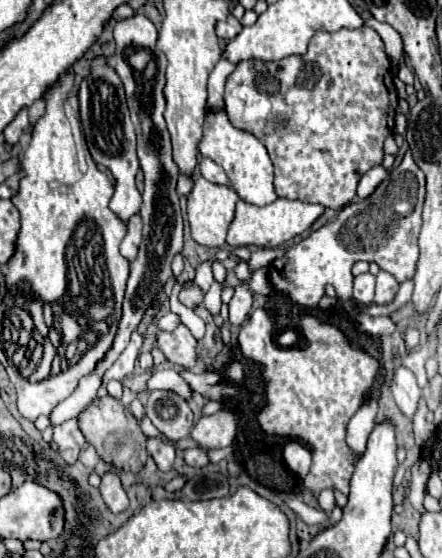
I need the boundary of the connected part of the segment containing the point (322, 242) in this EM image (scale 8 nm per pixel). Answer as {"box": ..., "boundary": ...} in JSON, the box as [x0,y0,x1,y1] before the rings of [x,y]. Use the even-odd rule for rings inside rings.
{"box":[268,150,424,310],"boundary":[[[408,150],[402,164],[392,168],[390,176],[368,198],[344,206],[334,220],[326,222],[310,236],[288,248],[282,258],[272,260],[272,266],[268,268],[272,288],[286,294],[292,302],[314,310],[326,296],[324,290],[328,284],[336,288],[338,300],[348,300],[352,296],[350,270],[358,260],[376,262],[400,284],[414,278],[418,260],[416,240],[422,226],[424,194],[424,174]]]}

